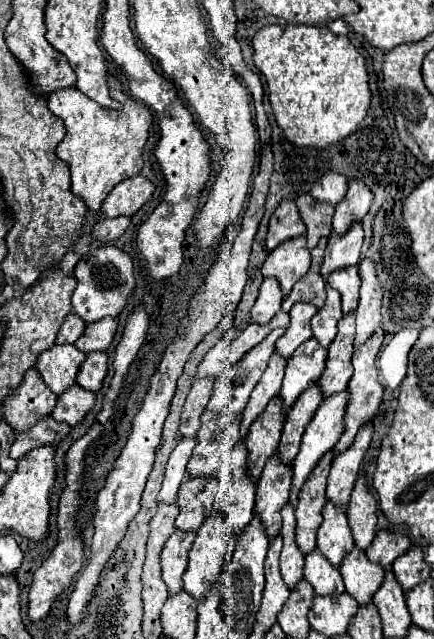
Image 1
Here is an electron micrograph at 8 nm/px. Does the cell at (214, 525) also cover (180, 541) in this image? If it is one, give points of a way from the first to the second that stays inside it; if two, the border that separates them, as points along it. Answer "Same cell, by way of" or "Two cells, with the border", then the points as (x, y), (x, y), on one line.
Two cells, with the border (184, 589), (184, 582), (182, 577), (188, 566), (189, 552), (191, 551), (191, 546), (193, 545), (193, 542), (196, 538), (196, 531)

